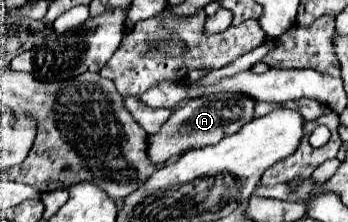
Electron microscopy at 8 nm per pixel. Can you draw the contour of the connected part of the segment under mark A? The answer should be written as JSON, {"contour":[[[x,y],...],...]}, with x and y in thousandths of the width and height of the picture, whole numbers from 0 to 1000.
{"contour":[[[609,419],[598,437],[546,446],[540,464],[506,482],[494,527],[471,554],[471,581],[448,608],[425,617],[425,698],[454,743],[483,716],[534,689],[540,671],[569,671],[586,653],[615,653],[649,608],[672,608],[690,572],[701,572],[730,527],[736,455],[701,419]]]}

